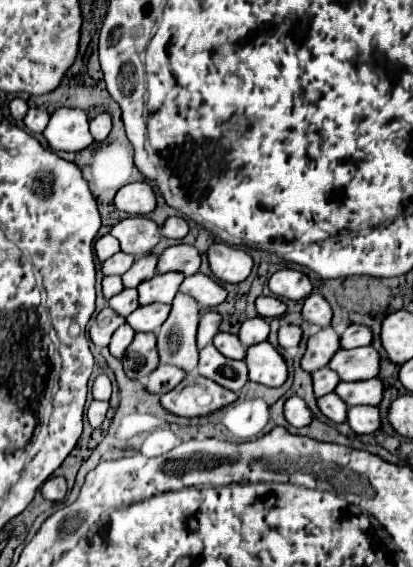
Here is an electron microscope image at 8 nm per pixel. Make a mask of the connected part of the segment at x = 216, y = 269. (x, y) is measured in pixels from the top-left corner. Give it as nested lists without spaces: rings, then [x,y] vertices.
[[[216,242],[210,246],[208,262],[210,262],[214,276],[230,284],[238,284],[246,280],[254,266],[254,260],[246,250],[240,250],[222,242]]]

